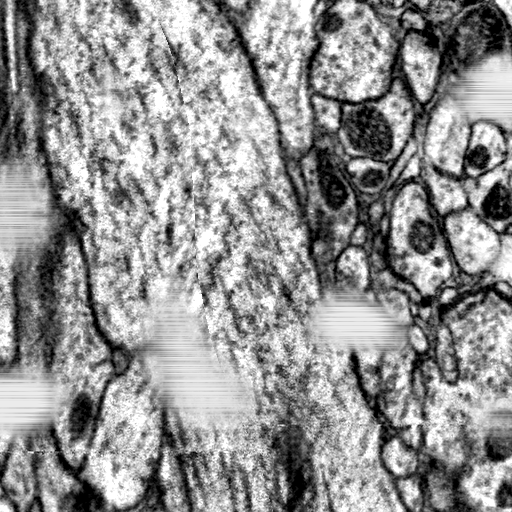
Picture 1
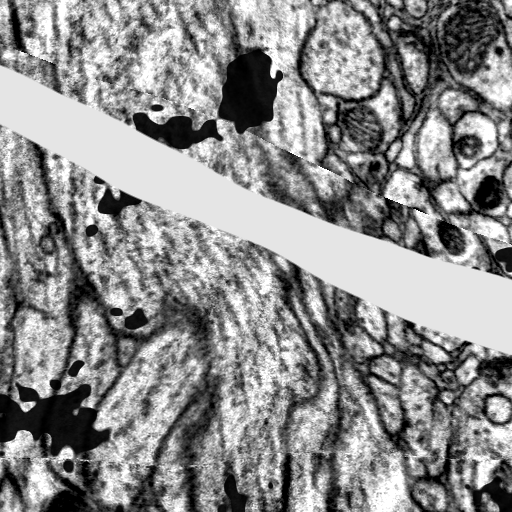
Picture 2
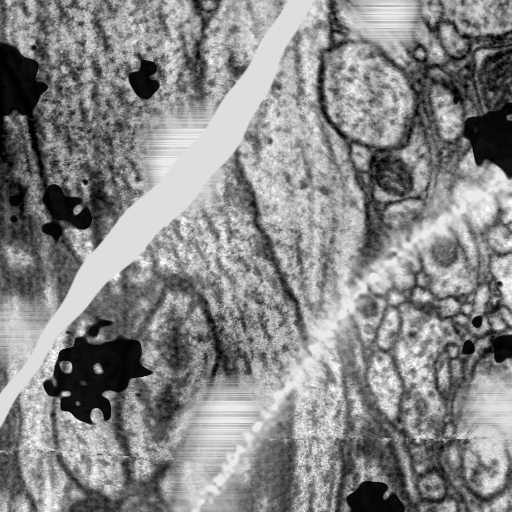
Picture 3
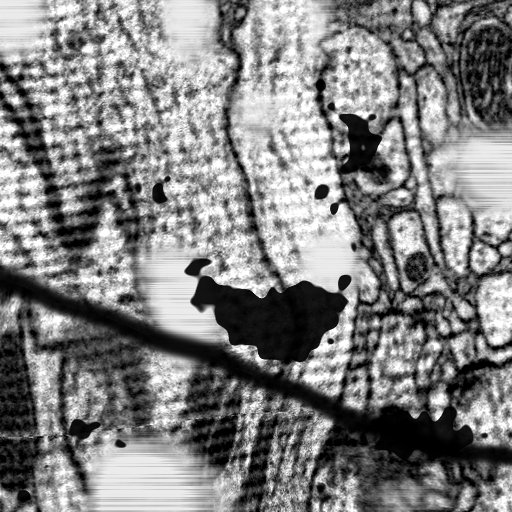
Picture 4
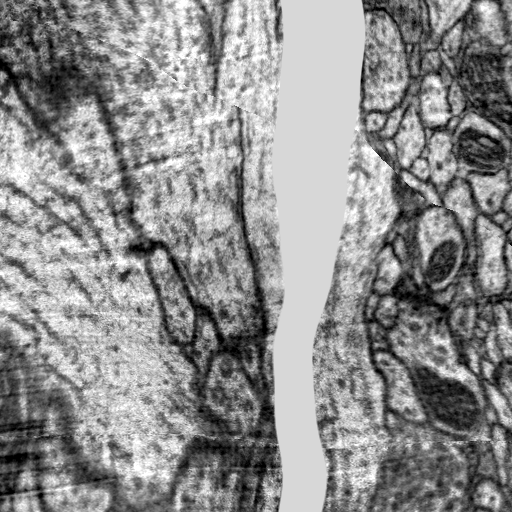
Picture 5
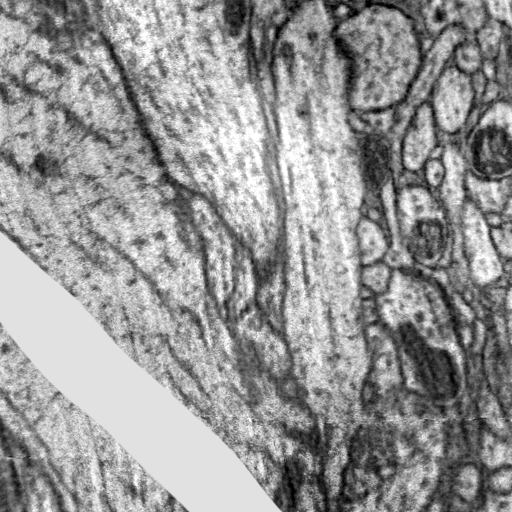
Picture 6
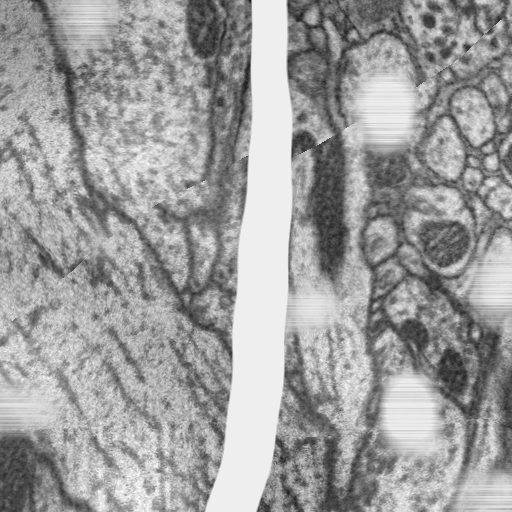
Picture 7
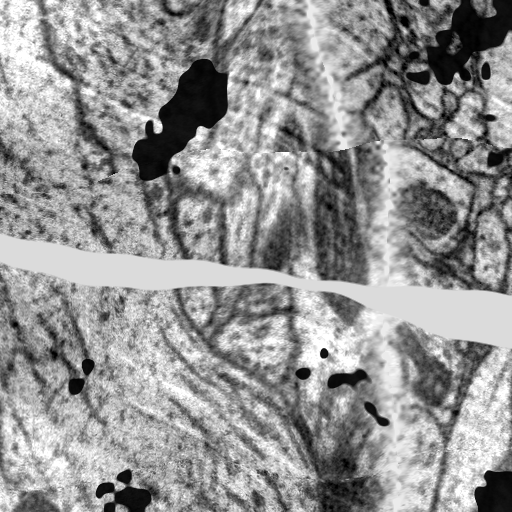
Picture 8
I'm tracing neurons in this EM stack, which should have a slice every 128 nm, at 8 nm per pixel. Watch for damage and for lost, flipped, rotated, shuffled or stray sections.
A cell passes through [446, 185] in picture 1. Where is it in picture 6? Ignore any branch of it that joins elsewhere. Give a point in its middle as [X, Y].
[509, 246]

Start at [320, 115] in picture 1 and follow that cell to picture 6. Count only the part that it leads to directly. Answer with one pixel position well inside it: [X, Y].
[382, 121]

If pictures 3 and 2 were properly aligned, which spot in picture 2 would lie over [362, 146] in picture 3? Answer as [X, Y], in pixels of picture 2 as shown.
[336, 105]

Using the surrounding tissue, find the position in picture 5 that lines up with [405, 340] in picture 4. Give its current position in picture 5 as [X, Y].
[431, 333]

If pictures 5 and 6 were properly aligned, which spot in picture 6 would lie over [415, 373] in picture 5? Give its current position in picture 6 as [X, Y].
[402, 346]

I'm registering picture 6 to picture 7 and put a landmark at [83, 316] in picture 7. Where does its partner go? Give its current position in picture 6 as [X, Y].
[116, 299]

